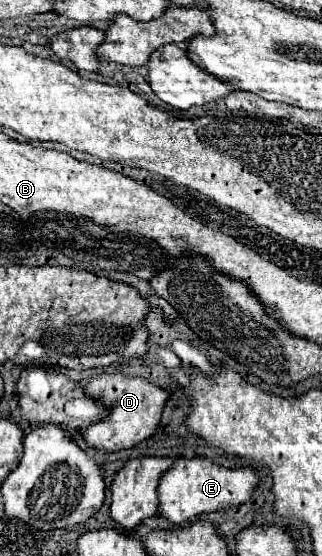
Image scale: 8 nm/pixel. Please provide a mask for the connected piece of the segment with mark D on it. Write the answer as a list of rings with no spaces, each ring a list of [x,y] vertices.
[[[121,373],[93,375],[85,385],[85,395],[103,403],[103,407],[109,411],[109,417],[87,427],[83,431],[83,439],[89,447],[107,453],[135,447],[139,441],[151,437],[159,425],[163,403],[169,399],[169,393],[159,385],[143,377],[125,377]]]

